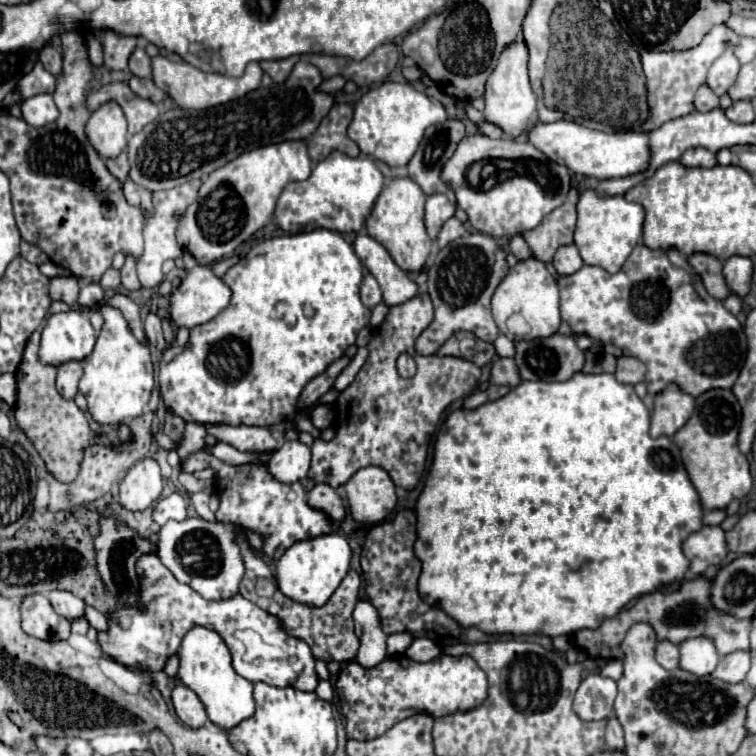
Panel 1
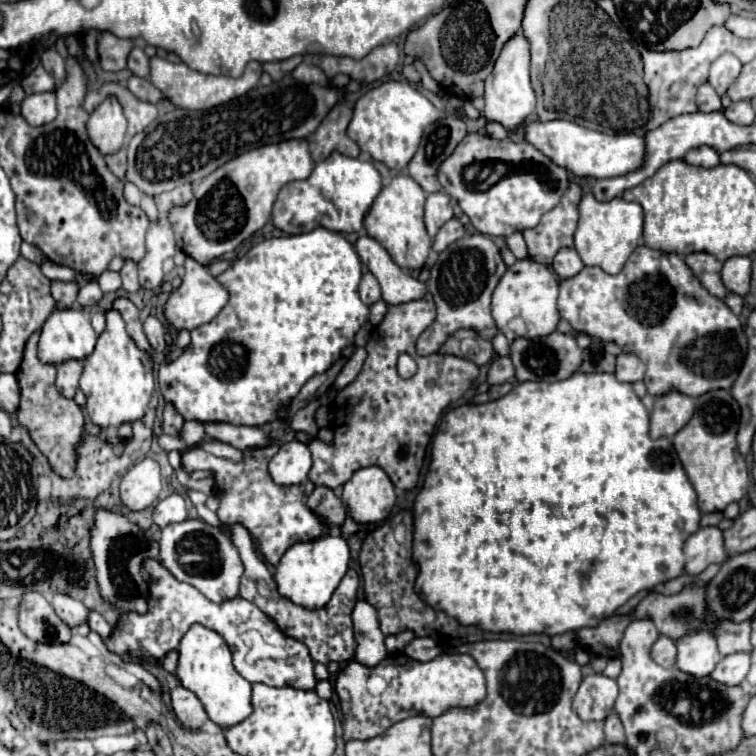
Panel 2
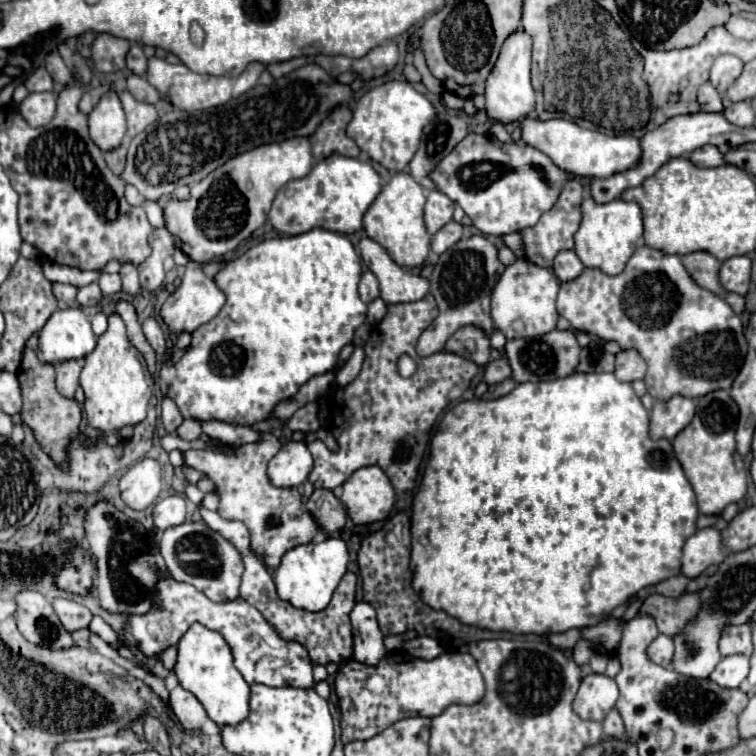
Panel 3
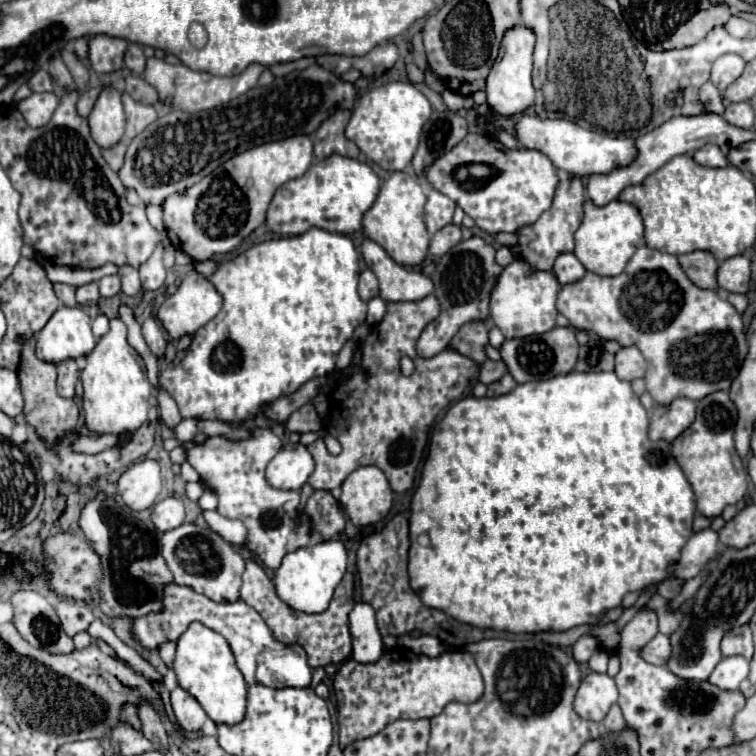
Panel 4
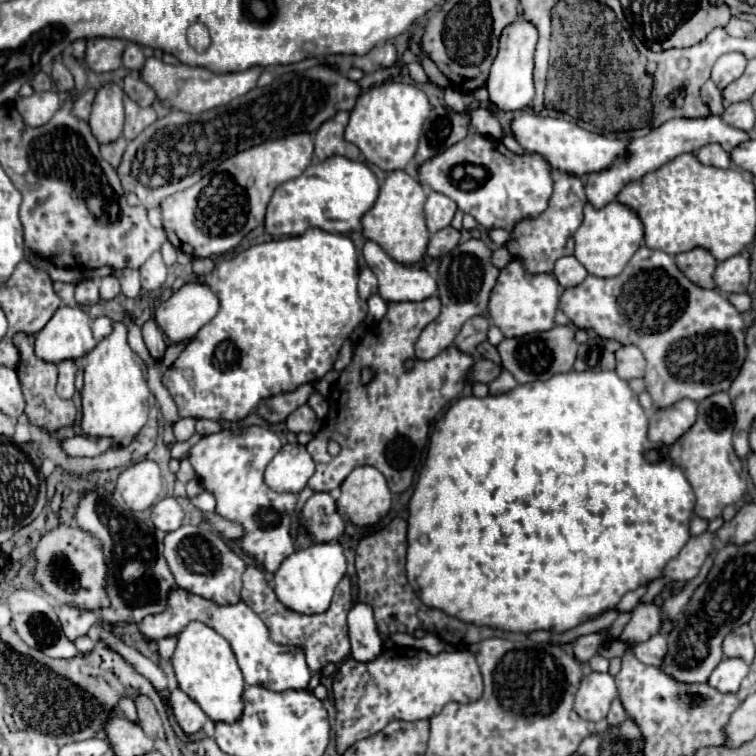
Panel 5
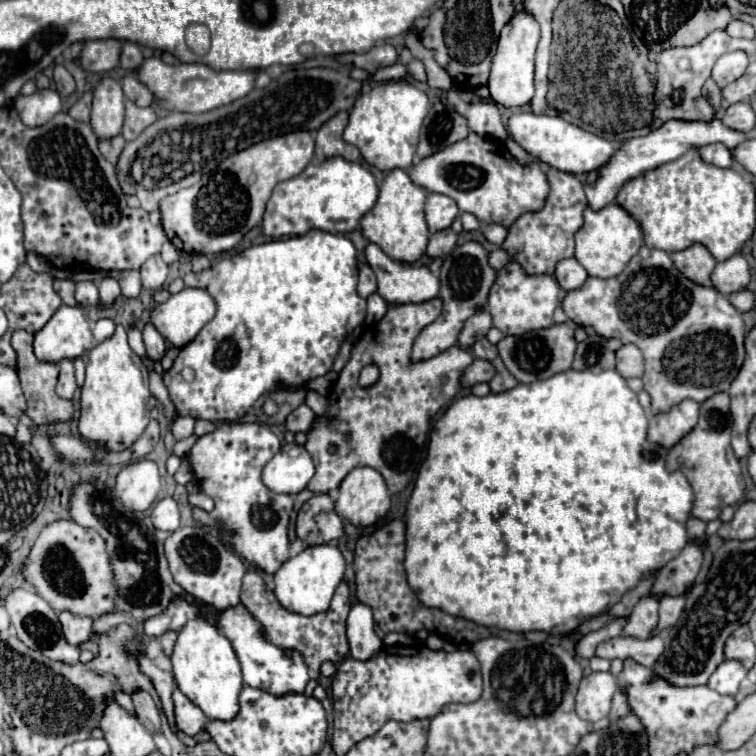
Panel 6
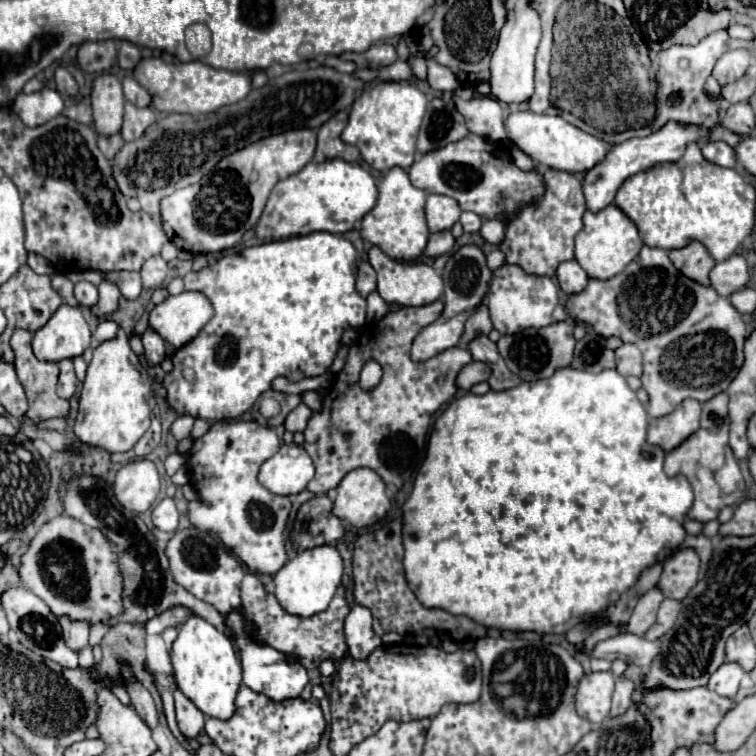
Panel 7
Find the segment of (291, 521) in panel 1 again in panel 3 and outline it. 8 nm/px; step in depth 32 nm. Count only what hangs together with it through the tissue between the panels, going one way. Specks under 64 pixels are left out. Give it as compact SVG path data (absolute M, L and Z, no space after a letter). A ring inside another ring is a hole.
M262 434L262 438L254 444L246 444L236 448L236 456L216 454L210 450L188 450L184 452L184 464L204 472L216 486L220 496L218 514L224 520L240 520L250 530L252 550L266 564L276 568L282 556L298 546L308 544L320 532L314 516L304 508L302 494L298 488L276 488L266 474L266 466L270 458L280 450L278 438L272 434Z

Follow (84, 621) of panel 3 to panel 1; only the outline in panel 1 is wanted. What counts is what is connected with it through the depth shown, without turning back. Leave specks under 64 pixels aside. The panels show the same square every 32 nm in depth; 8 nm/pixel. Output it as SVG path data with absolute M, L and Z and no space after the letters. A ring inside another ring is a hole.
M52 590L48 594L48 600L50 604L54 606L54 610L60 614L60 616L66 616L68 620L76 618L76 616L84 616L84 602L74 596L72 592L66 592L66 590Z

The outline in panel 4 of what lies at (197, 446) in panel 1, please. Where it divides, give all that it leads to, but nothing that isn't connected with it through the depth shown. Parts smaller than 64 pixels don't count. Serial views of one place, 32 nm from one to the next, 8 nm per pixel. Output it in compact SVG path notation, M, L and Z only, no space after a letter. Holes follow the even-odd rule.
M194 418L182 420L182 422L180 422L180 424L174 428L176 438L178 438L178 440L184 440L184 442L194 440L194 436L196 436L198 432L200 432L200 430L198 430L198 420L194 420Z

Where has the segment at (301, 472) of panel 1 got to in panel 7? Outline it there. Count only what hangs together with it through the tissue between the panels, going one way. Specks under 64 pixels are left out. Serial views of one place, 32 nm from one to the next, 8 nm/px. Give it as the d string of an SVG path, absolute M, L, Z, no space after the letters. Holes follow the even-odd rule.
M282 444L280 450L262 464L260 482L272 494L294 496L314 478L314 464L298 444Z

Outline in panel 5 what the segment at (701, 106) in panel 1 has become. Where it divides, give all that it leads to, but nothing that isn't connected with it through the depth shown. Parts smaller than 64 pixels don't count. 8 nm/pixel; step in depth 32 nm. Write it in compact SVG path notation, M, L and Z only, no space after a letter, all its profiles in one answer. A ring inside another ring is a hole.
M708 80L708 82L702 86L700 96L702 96L702 100L708 104L708 108L710 108L712 114L722 114L722 112L724 112L722 92L716 88L716 84L714 84L712 80Z

